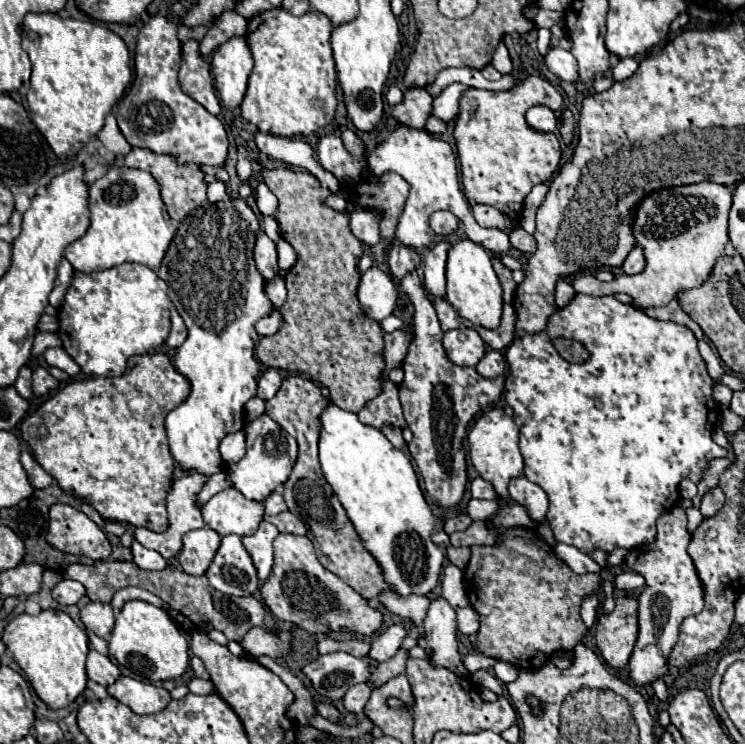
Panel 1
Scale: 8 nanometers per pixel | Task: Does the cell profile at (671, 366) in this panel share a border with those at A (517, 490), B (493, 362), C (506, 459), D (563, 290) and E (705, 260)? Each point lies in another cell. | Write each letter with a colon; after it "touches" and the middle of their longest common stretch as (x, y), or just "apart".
A: touches (543, 491)
B: touches (506, 363)
C: touches (518, 445)
D: touches (567, 304)
E: touches (637, 307)

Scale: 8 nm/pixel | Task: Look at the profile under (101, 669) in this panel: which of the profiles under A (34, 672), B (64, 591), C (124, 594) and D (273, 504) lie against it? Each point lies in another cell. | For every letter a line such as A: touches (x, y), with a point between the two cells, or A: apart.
A: touches (85, 665)
B: apart
C: apart
D: apart

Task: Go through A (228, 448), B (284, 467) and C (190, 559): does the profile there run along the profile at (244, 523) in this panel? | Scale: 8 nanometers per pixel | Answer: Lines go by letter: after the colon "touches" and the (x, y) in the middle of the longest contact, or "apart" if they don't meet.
A: apart
B: touches (243, 495)
C: touches (213, 530)

